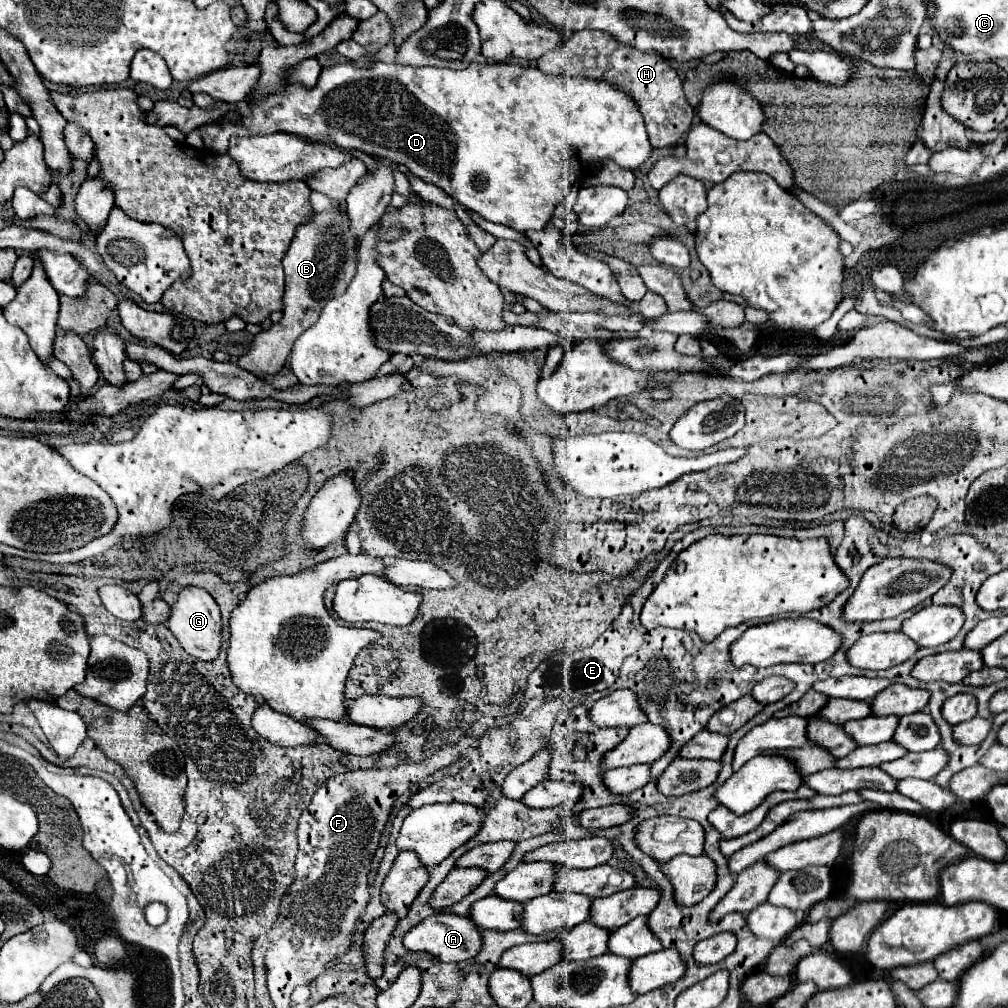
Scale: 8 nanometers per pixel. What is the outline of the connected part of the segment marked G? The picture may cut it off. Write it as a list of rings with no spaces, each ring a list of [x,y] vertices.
[[[198,587],[182,589],[178,599],[172,605],[172,613],[170,613],[170,619],[166,621],[166,627],[184,647],[184,651],[194,655],[196,659],[214,661],[218,657],[220,643],[222,643],[222,615],[220,615],[218,603],[204,589],[198,589]]]

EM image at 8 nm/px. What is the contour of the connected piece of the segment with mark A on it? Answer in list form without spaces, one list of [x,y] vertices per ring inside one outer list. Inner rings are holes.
[[[440,911],[440,913],[434,913],[432,917],[426,917],[420,925],[410,929],[408,935],[404,935],[404,947],[410,951],[432,953],[436,959],[444,963],[466,961],[476,957],[476,953],[482,949],[482,933],[470,917]]]

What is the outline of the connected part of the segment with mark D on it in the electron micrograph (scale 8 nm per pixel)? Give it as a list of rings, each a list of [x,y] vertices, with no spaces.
[[[382,61],[372,65],[372,69],[356,69],[356,65],[352,65],[352,63],[340,63],[334,67],[324,67],[320,71],[320,77],[318,77],[318,83],[314,89],[306,89],[304,85],[298,85],[298,83],[286,85],[280,93],[270,93],[264,101],[260,101],[260,105],[250,105],[250,109],[252,109],[252,113],[248,117],[240,117],[238,121],[220,121],[220,123],[202,125],[200,135],[202,135],[204,147],[214,151],[214,153],[226,153],[232,135],[242,135],[242,133],[268,135],[268,133],[276,133],[276,131],[296,133],[296,135],[306,137],[310,141],[332,141],[342,149],[360,149],[372,157],[382,157],[382,159],[388,159],[392,163],[406,165],[410,173],[414,173],[416,177],[420,177],[426,183],[438,185],[440,189],[444,189],[450,197],[454,197],[466,209],[476,211],[478,215],[482,215],[488,221],[508,225],[520,233],[526,233],[532,229],[534,231],[544,229],[556,206],[570,191],[570,184],[584,179],[589,174],[589,170],[600,161],[610,159],[616,165],[620,165],[622,169],[636,171],[652,153],[652,145],[648,141],[648,133],[644,127],[644,117],[642,117],[636,101],[630,95],[626,95],[620,87],[616,87],[608,81],[588,79],[588,77],[548,77],[538,67],[520,67],[514,63],[512,65],[508,65],[508,63],[494,63],[494,65],[472,63],[462,71],[438,69],[438,67],[418,67],[416,69],[416,67],[388,65]]]

